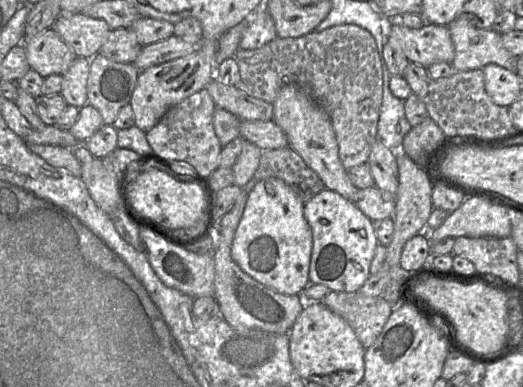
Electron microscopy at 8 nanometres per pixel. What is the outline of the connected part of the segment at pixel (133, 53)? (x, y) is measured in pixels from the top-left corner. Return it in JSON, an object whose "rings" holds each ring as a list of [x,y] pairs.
{"rings":[[[120,28],[110,31],[98,54],[118,63],[133,64],[142,47],[133,31]]]}

